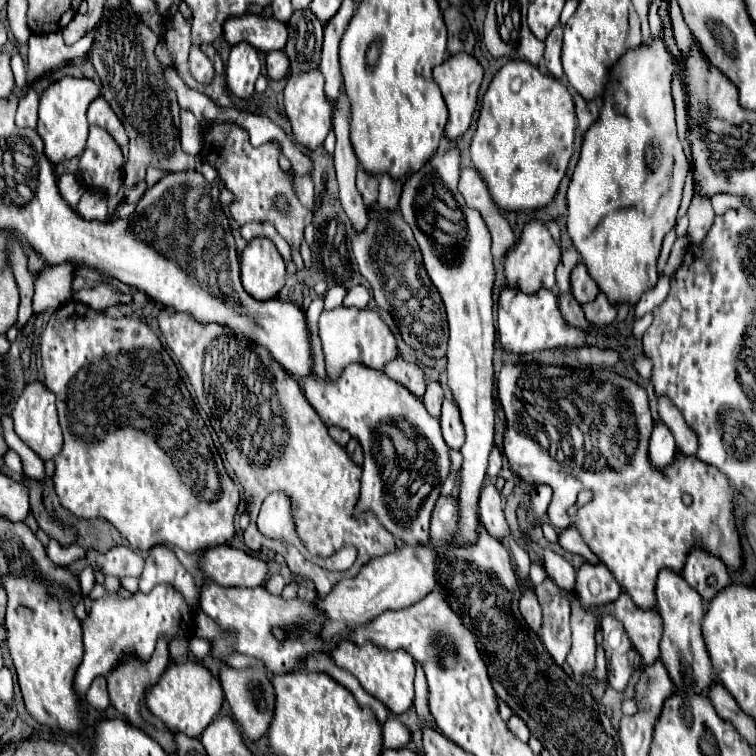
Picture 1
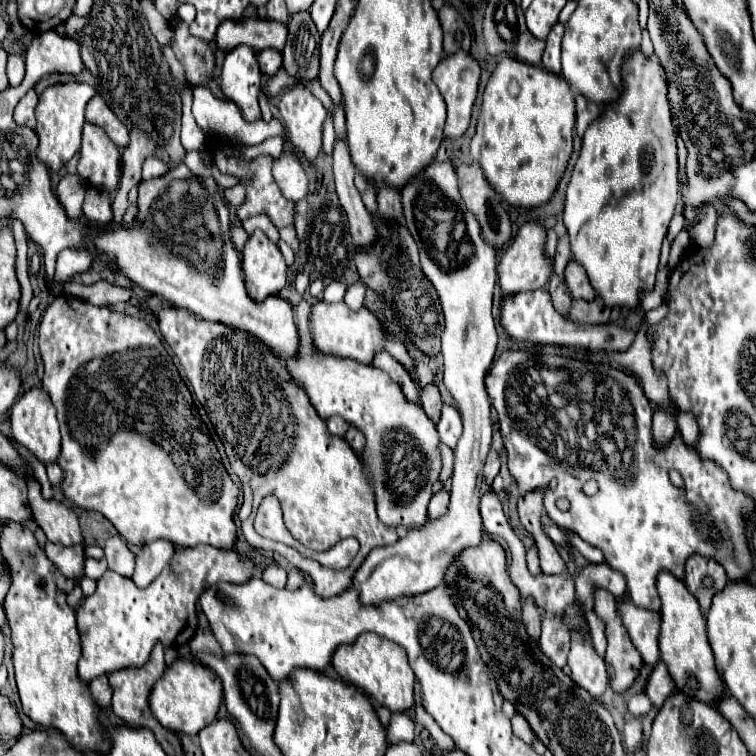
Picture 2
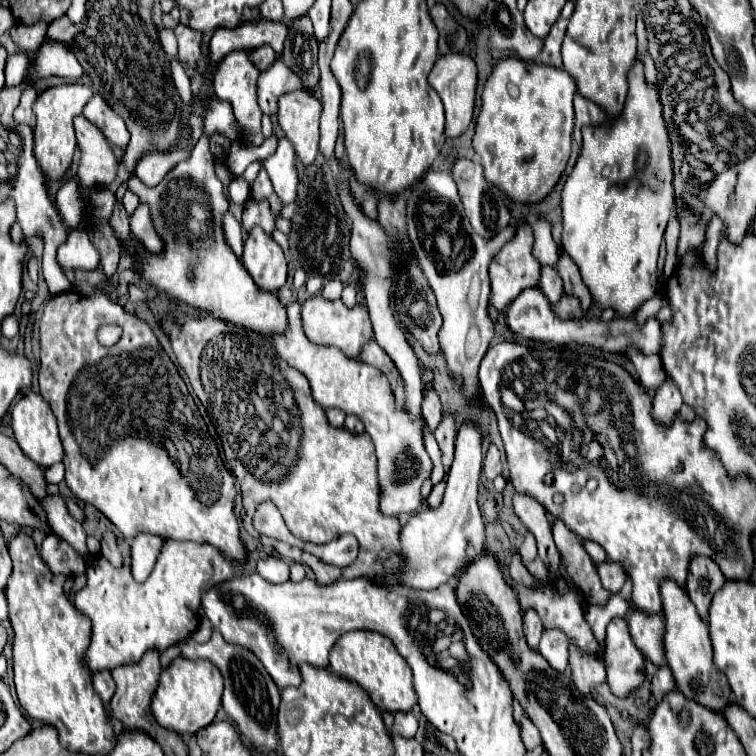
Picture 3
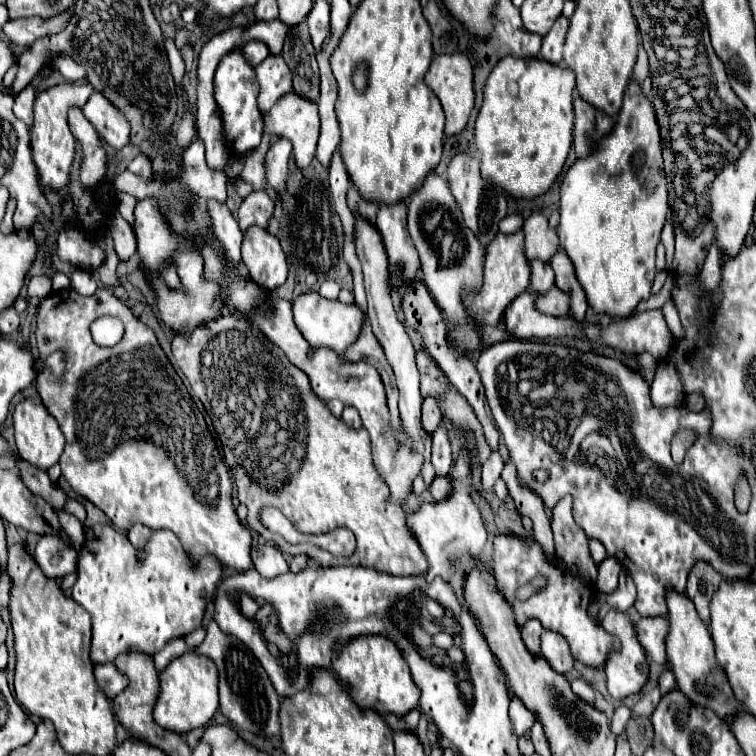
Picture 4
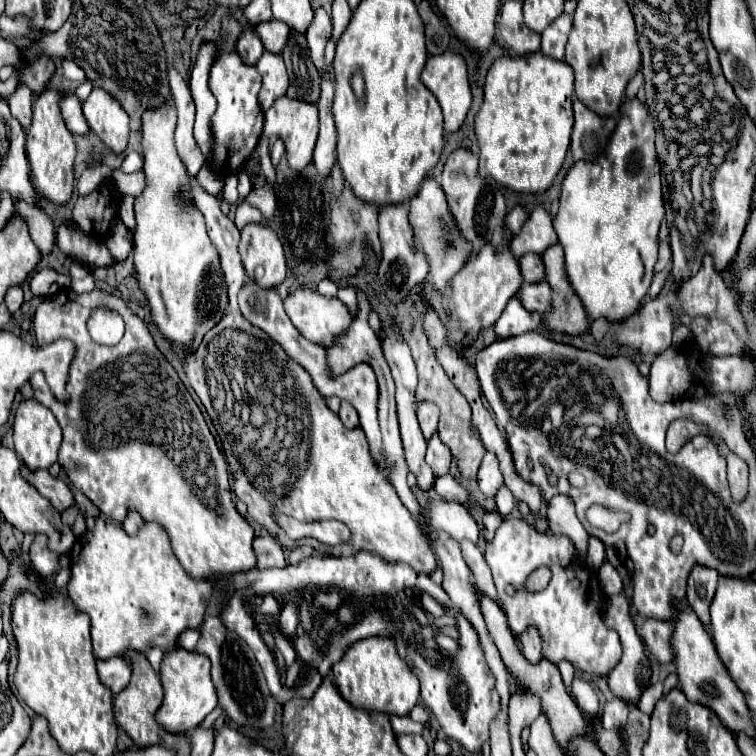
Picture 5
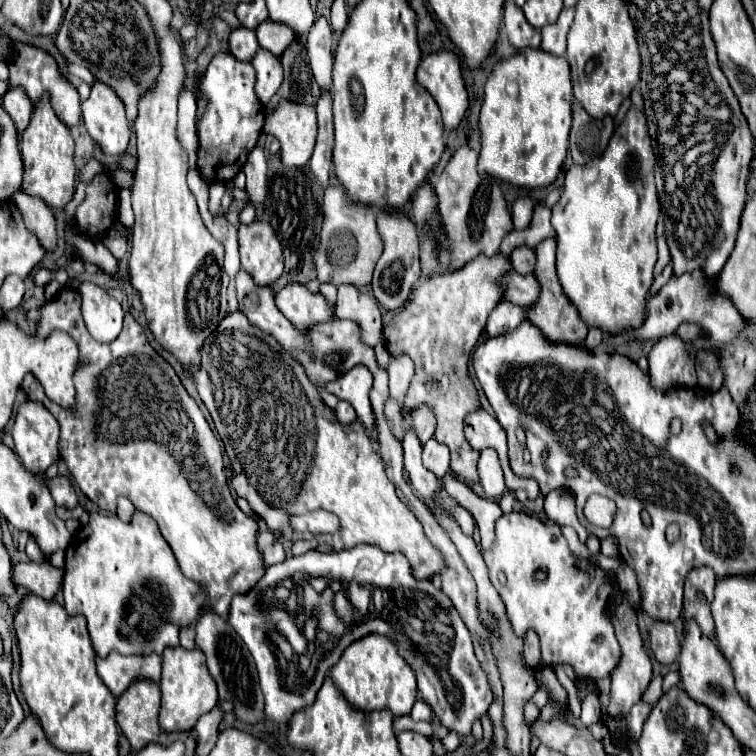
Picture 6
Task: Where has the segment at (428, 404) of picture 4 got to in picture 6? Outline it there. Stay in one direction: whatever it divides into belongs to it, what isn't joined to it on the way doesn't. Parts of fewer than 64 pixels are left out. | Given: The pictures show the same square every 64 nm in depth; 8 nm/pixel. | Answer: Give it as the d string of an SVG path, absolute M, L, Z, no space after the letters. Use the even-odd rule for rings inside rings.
M418 408L416 412L410 414L410 422L420 444L426 444L432 438L436 428L436 418L432 416L432 412L428 412L428 408Z

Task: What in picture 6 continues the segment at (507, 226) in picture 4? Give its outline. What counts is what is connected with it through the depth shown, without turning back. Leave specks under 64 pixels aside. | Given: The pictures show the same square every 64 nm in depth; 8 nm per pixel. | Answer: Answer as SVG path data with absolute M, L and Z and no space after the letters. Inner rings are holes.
M519 198L512 206L511 216L514 228L523 230L526 228L534 211L534 203L530 198Z

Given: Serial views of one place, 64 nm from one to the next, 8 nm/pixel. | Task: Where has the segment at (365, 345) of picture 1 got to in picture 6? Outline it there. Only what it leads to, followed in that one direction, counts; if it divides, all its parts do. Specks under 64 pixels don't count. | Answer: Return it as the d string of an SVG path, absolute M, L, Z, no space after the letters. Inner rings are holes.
M286 284L284 288L274 292L276 306L280 312L298 328L304 330L308 324L316 324L318 320L334 318L334 310L328 308L328 302L322 294L312 294L302 284Z

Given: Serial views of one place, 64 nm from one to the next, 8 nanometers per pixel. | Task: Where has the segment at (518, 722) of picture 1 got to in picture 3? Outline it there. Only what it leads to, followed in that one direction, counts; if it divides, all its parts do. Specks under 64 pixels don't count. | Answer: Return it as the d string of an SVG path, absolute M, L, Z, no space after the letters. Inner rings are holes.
M524 718L524 720L522 720L520 734L522 734L522 740L524 740L524 744L526 744L526 746L542 746L540 732L538 732L538 728L536 728L528 718Z

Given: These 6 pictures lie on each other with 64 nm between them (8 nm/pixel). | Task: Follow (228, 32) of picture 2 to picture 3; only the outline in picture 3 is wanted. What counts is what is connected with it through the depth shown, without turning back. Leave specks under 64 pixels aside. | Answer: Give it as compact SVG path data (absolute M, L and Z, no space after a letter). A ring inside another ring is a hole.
M268 20L238 24L232 30L218 28L210 40L208 64L214 70L228 52L258 48L260 44L268 44L274 48L276 54L280 54L286 34L288 26L284 22L268 22Z

